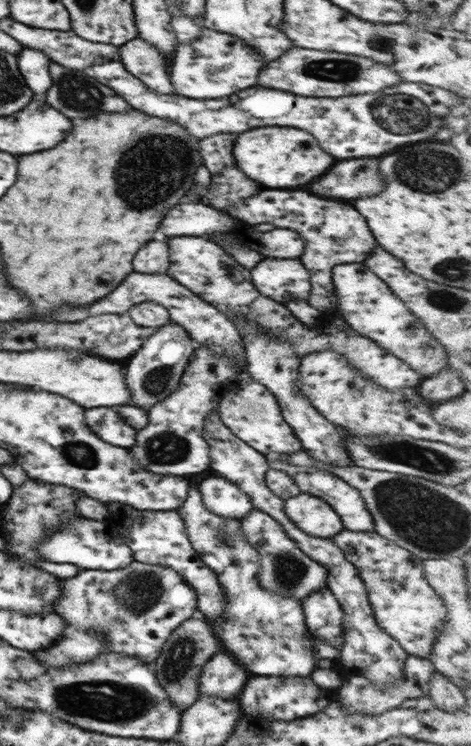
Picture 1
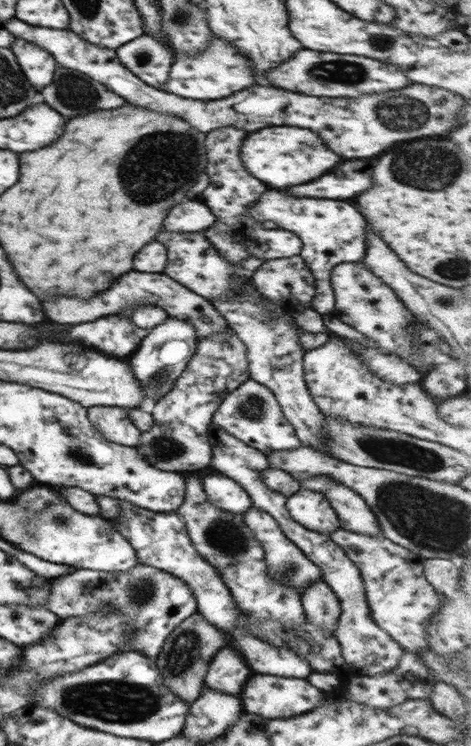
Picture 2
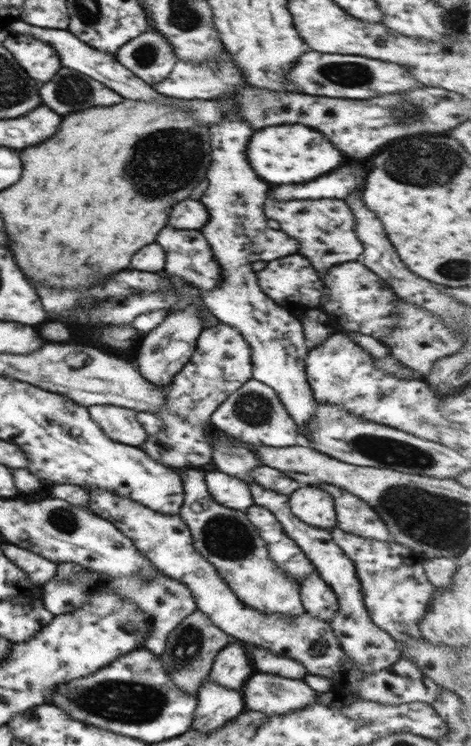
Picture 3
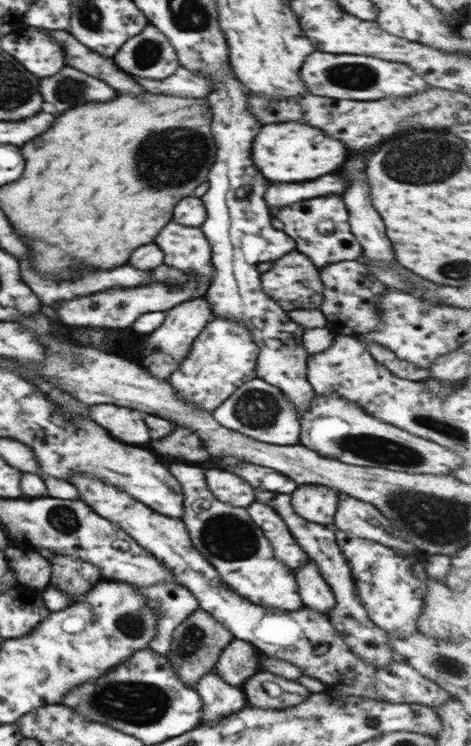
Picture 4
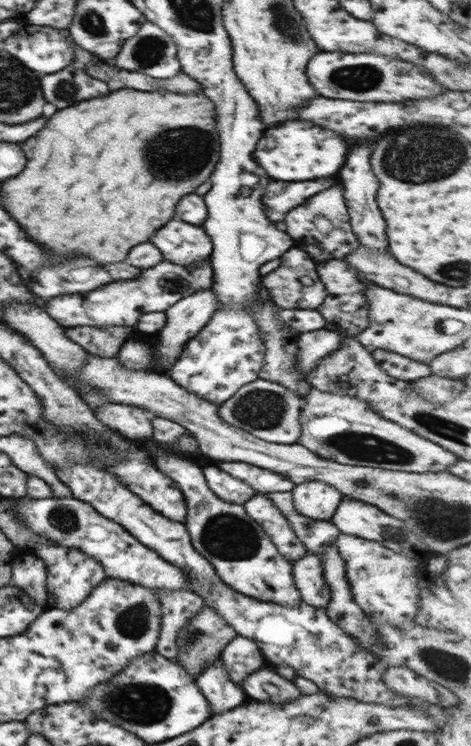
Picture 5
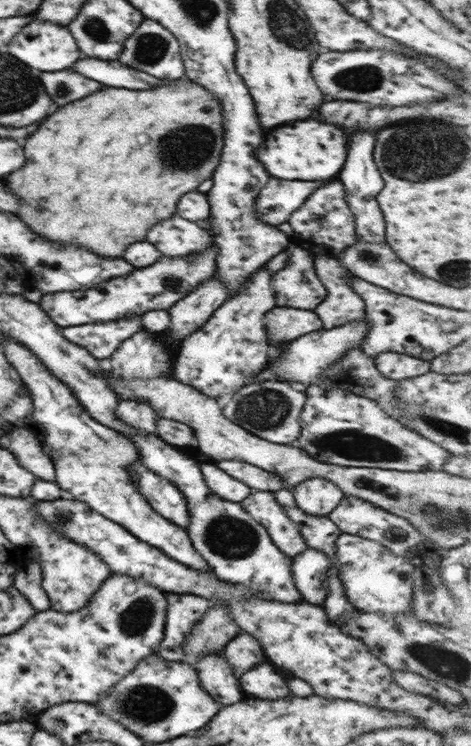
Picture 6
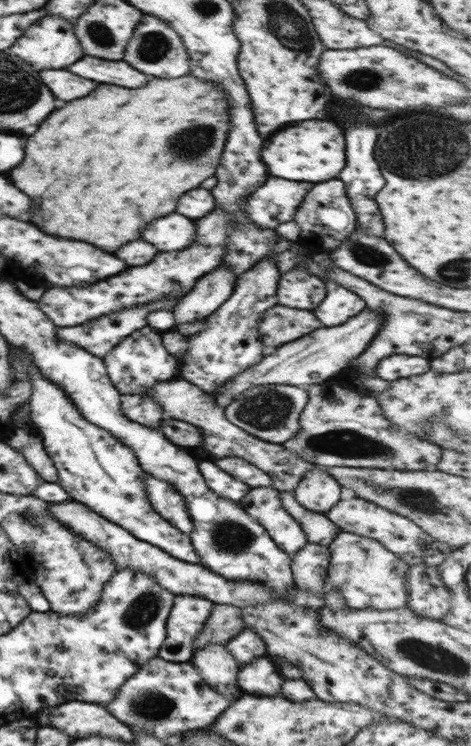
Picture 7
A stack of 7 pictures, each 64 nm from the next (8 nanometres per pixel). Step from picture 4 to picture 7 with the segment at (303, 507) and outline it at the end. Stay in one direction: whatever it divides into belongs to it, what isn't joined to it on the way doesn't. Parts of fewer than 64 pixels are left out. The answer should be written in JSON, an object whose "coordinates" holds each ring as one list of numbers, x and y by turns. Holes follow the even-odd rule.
{"coordinates":[[312,469,304,475,292,493,306,510,325,514,341,500,341,487,330,473]]}

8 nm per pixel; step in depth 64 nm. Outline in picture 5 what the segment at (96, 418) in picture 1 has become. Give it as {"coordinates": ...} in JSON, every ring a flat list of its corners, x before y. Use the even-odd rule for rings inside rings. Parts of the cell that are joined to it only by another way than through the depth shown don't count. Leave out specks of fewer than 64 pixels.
{"coordinates":[[106,403,94,413,102,424,126,439,142,443,153,438,151,420,154,416,145,408,132,404]]}

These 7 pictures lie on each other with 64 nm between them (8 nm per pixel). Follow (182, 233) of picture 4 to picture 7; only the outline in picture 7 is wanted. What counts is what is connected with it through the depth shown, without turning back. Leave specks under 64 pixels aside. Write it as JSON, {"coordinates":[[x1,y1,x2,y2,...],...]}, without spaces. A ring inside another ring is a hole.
{"coordinates":[[176,212,156,218,142,232,142,240,160,252,178,252,188,248,197,237,195,222]]}

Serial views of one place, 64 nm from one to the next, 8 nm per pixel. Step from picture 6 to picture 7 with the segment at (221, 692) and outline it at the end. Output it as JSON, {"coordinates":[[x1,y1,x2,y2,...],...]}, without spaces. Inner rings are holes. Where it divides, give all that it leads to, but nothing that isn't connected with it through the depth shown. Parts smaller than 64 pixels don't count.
{"coordinates":[[207,644,194,651,190,663,202,674,202,679,210,688,222,692,222,695,240,696,236,686,238,663,224,644]]}

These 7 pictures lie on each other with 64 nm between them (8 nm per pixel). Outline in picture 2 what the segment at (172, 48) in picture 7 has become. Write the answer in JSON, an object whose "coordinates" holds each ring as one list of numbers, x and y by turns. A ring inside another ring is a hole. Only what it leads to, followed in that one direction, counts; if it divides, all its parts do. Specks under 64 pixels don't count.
{"coordinates":[[144,34,116,49,118,60,146,84,163,90,176,53,160,39]]}

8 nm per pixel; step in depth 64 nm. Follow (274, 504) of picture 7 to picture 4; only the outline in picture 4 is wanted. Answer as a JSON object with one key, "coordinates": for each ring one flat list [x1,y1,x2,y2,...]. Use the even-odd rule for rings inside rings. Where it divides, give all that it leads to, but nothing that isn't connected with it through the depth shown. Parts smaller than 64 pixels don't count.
{"coordinates":[[255,500,247,506,250,518,262,529,272,545,274,556,294,574,308,561,308,555,294,540,282,517,268,504]]}

